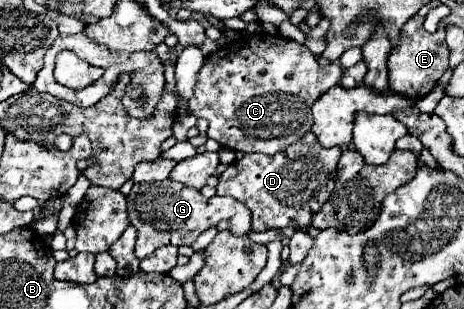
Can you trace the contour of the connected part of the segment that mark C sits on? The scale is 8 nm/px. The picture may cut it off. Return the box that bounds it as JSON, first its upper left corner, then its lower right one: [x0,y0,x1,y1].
[191,35,343,155]

